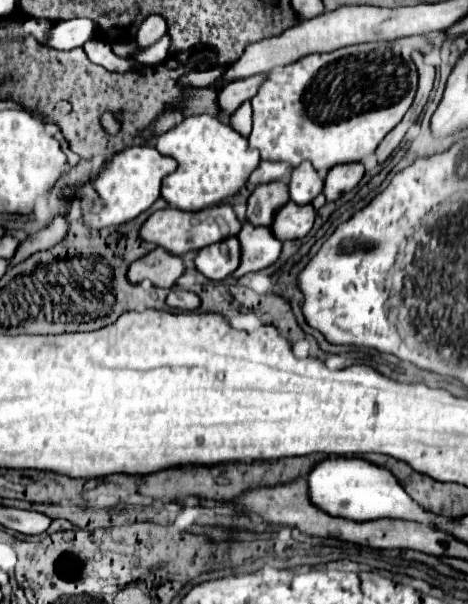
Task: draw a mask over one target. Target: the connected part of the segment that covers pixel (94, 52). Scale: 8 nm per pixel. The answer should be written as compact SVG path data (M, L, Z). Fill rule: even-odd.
M92 39L92 41L84 43L84 51L92 63L98 63L98 65L106 67L108 71L120 71L122 73L122 71L128 71L130 67L136 65L134 59L122 59L122 57L114 55L110 43L100 41L100 39Z

